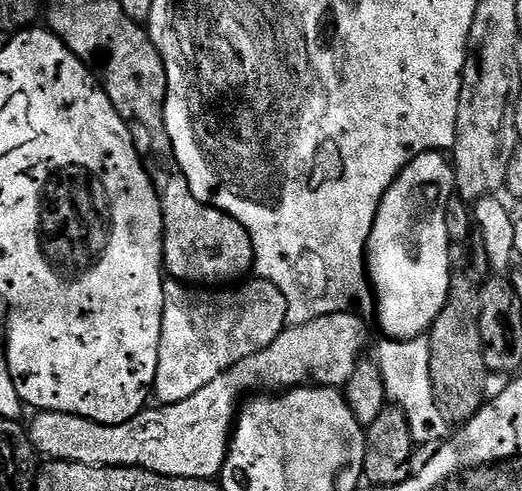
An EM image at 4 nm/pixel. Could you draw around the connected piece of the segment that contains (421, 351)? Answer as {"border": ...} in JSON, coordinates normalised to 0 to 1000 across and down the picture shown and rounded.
{"border":[[[807,684],[780,692],[759,692],[749,703],[751,721],[759,727],[759,778],[751,778],[751,774],[738,776],[736,788],[743,800],[745,821],[761,827],[778,847],[778,855],[785,864],[785,888],[791,902],[849,902],[860,890],[862,862],[856,851],[847,847],[831,807],[831,790],[824,774],[820,688]]]}

